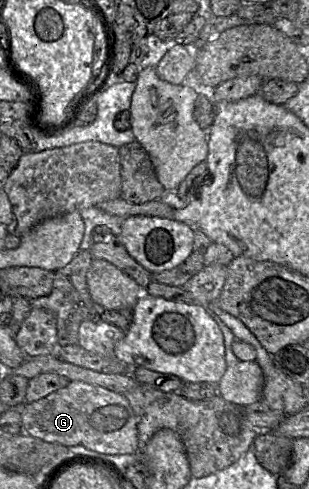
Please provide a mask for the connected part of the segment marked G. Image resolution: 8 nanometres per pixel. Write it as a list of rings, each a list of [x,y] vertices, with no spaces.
[[[81,381],[63,387],[20,408],[23,432],[66,447],[84,446],[102,454],[139,454],[137,417],[128,400],[119,393]]]

